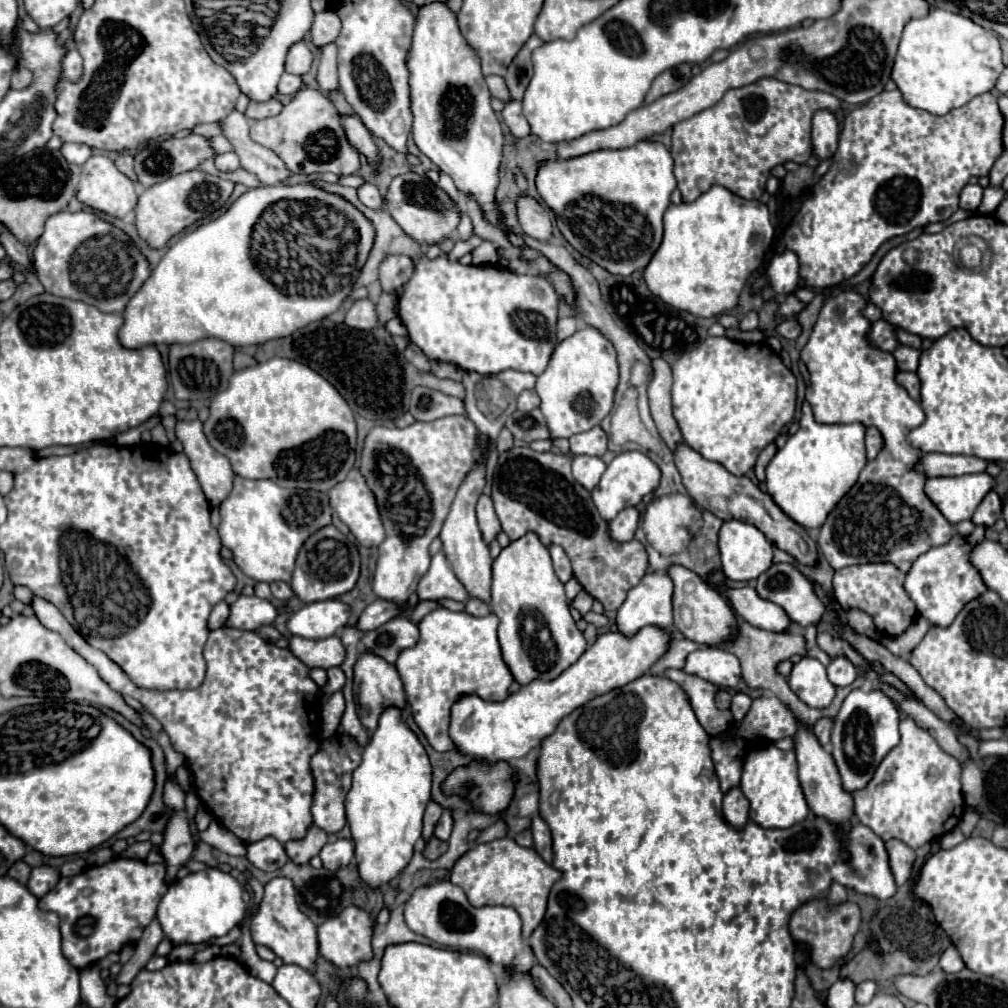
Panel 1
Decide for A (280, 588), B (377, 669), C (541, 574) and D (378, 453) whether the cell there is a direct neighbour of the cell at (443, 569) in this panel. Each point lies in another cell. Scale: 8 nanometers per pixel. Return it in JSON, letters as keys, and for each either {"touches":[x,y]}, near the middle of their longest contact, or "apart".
{"A":"apart","B":"apart","C":"apart","D":{"touches":[424,574]}}

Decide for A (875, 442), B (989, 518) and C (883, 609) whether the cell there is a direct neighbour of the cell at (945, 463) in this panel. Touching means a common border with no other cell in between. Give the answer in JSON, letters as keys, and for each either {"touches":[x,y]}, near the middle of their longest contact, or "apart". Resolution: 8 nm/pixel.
{"A":"apart","B":"apart","C":"apart"}

